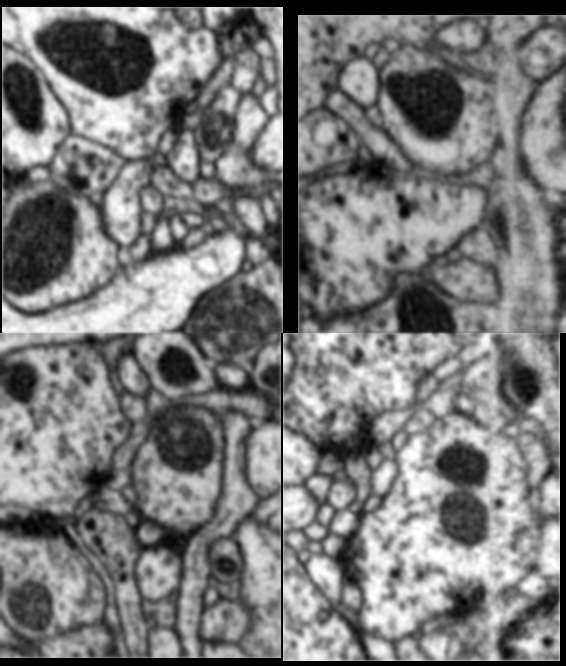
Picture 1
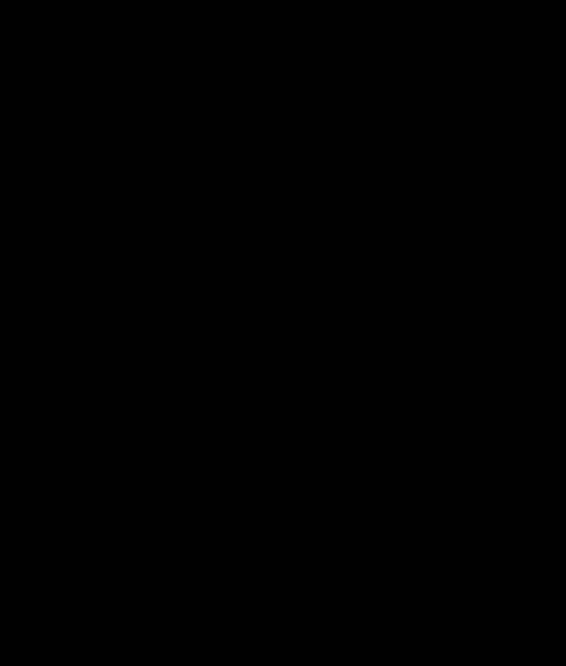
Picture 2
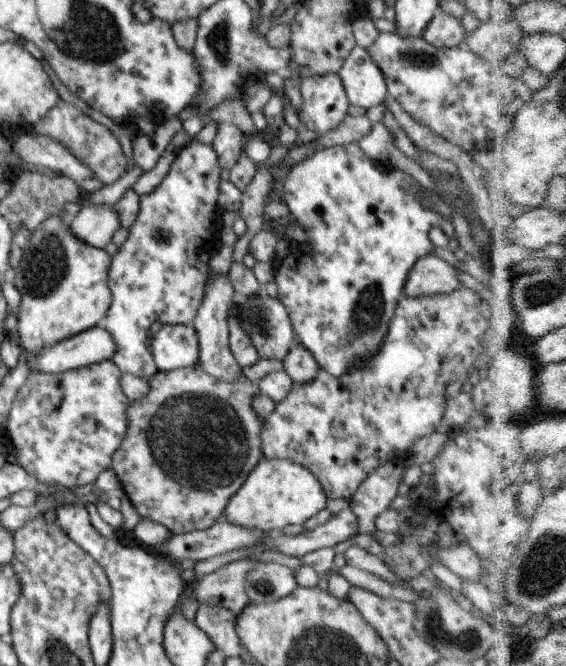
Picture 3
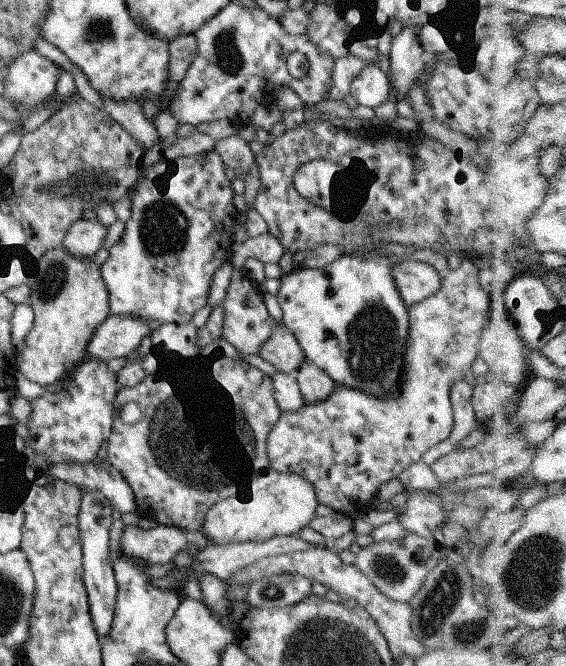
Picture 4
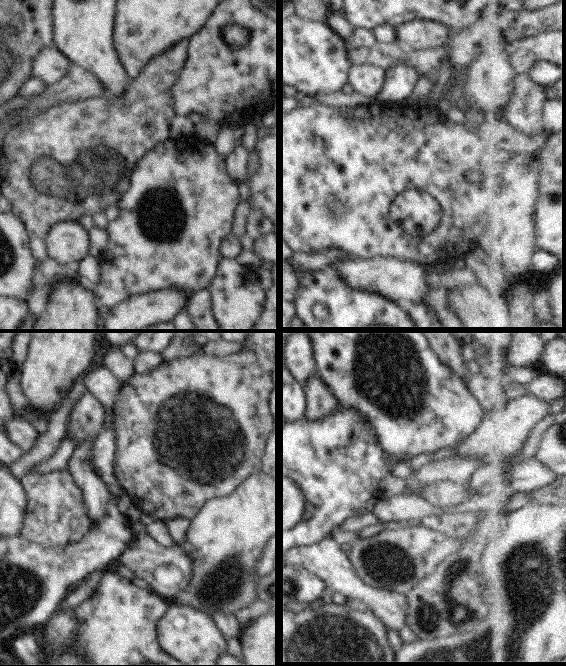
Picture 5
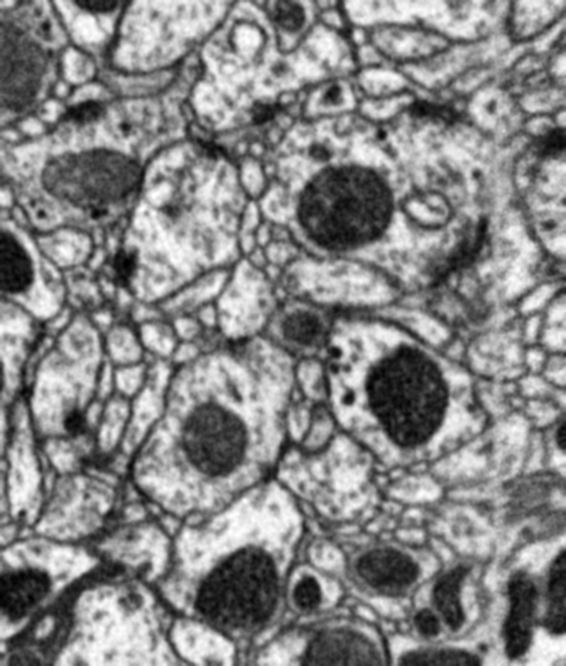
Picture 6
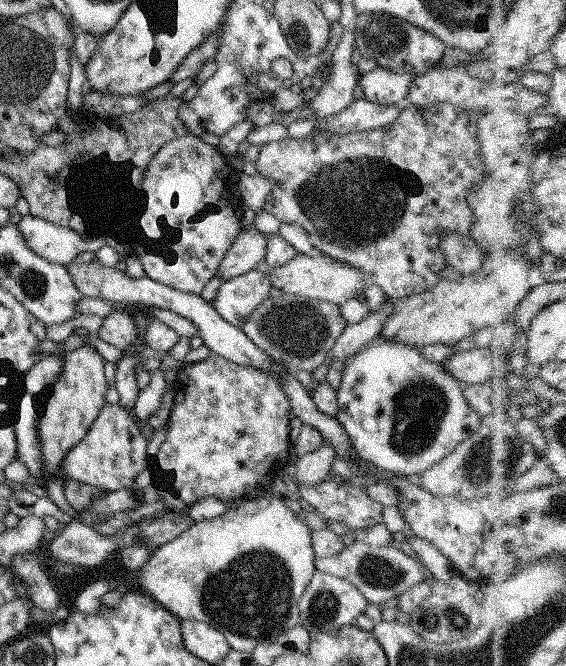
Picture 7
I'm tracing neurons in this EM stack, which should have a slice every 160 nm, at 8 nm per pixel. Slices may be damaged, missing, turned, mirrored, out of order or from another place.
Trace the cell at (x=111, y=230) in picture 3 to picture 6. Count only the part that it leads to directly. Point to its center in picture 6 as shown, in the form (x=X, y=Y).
(x=67, y=247)

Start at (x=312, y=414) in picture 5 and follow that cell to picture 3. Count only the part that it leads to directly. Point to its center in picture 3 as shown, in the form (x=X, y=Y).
(x=300, y=365)

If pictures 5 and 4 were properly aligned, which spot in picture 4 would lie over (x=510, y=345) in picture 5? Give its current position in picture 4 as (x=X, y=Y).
(x=511, y=350)

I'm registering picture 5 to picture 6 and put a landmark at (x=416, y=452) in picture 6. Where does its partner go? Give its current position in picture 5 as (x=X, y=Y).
(x=415, y=447)

